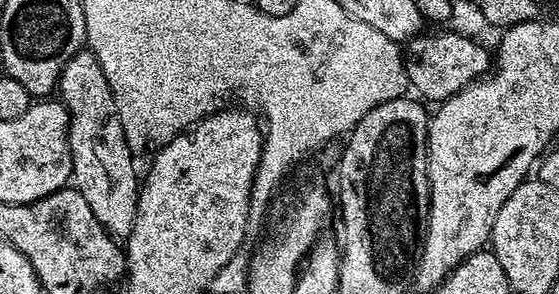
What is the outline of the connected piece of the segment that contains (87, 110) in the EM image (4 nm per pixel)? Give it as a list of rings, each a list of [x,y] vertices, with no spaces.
[[[89,49],[77,51],[64,65],[56,88],[60,102],[70,113],[70,169],[72,183],[88,201],[88,209],[109,235],[125,241],[130,238],[136,209],[140,175],[134,172],[134,159],[117,116],[112,89],[105,71]]]

